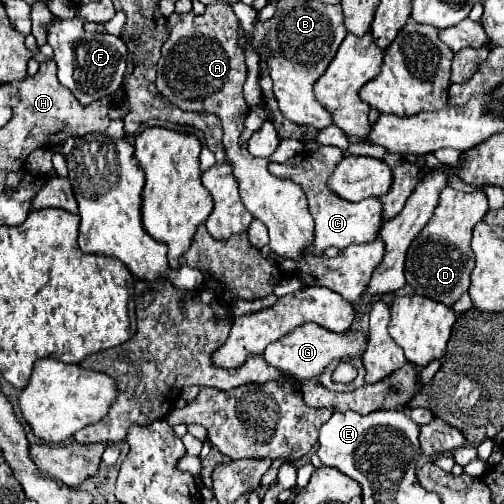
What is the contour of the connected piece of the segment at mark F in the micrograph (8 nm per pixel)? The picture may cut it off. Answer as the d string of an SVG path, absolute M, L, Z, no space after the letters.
M75 15L73 19L55 17L47 25L47 43L55 51L59 83L65 85L81 105L91 105L101 97L113 95L121 87L125 73L125 43L119 37L87 33L83 31L81 19Z

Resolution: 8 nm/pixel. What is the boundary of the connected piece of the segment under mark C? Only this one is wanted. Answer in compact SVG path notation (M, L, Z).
M319 147L317 151L301 151L295 157L291 157L285 163L269 163L269 173L277 175L281 179L289 179L297 183L309 201L309 211L315 219L315 241L313 241L313 253L323 253L327 247L345 249L355 243L367 243L373 241L379 233L379 227L383 223L383 209L381 201L377 197L363 199L359 203L349 203L337 197L335 193L329 193L327 189L327 177L333 173L337 163L341 161L343 151L337 147Z

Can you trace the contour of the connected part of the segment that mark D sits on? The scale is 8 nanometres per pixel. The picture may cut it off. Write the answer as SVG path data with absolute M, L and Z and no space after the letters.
M445 187L439 193L439 203L433 211L433 217L413 239L405 261L407 285L417 295L435 299L451 307L469 289L469 275L475 265L475 257L469 247L471 231L475 223L483 219L487 209L487 197L481 189L477 189L475 193L463 193Z

